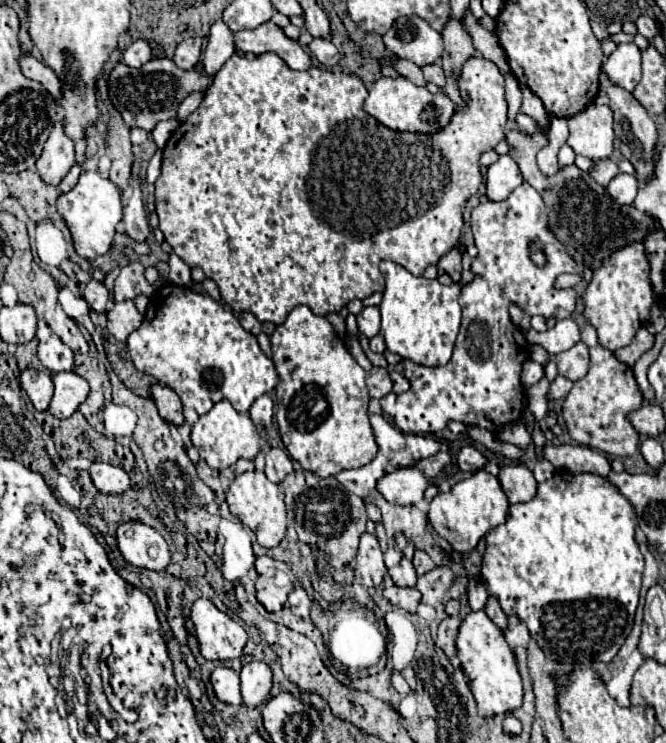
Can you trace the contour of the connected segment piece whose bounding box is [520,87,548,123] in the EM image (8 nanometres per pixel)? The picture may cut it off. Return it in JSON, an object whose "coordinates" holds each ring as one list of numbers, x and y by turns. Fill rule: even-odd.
{"coordinates":[[522,87,522,107,520,107,520,111,526,113,526,115,530,115,530,117,534,117,540,123,544,123,546,117,548,117,548,113,546,113,540,97,534,95,528,87]]}

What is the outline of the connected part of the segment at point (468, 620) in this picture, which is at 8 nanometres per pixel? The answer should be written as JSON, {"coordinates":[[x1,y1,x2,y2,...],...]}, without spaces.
{"coordinates":[[470,611,460,623,458,633,458,657,462,661,462,669,472,683,472,691,478,703,478,713,482,717,492,717,496,713,506,713,522,705,522,679,516,667,516,659,508,643,504,641,504,633,492,623,492,619,484,611]]}

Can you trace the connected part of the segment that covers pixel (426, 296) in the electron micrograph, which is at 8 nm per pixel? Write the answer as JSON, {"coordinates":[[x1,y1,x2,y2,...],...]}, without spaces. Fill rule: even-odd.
{"coordinates":[[382,261,380,271,386,279,384,299,380,303,380,335,384,337,388,351,428,367,446,365,452,357,454,341,460,327,460,285,454,283,446,287,438,283,438,279,416,277,392,261]]}

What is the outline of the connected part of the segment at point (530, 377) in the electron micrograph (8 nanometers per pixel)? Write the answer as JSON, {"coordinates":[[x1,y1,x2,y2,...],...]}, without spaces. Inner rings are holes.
{"coordinates":[[528,359,528,361,524,363,524,371,522,371,522,383,524,383,524,387,536,385,542,377,544,377,544,365]]}

